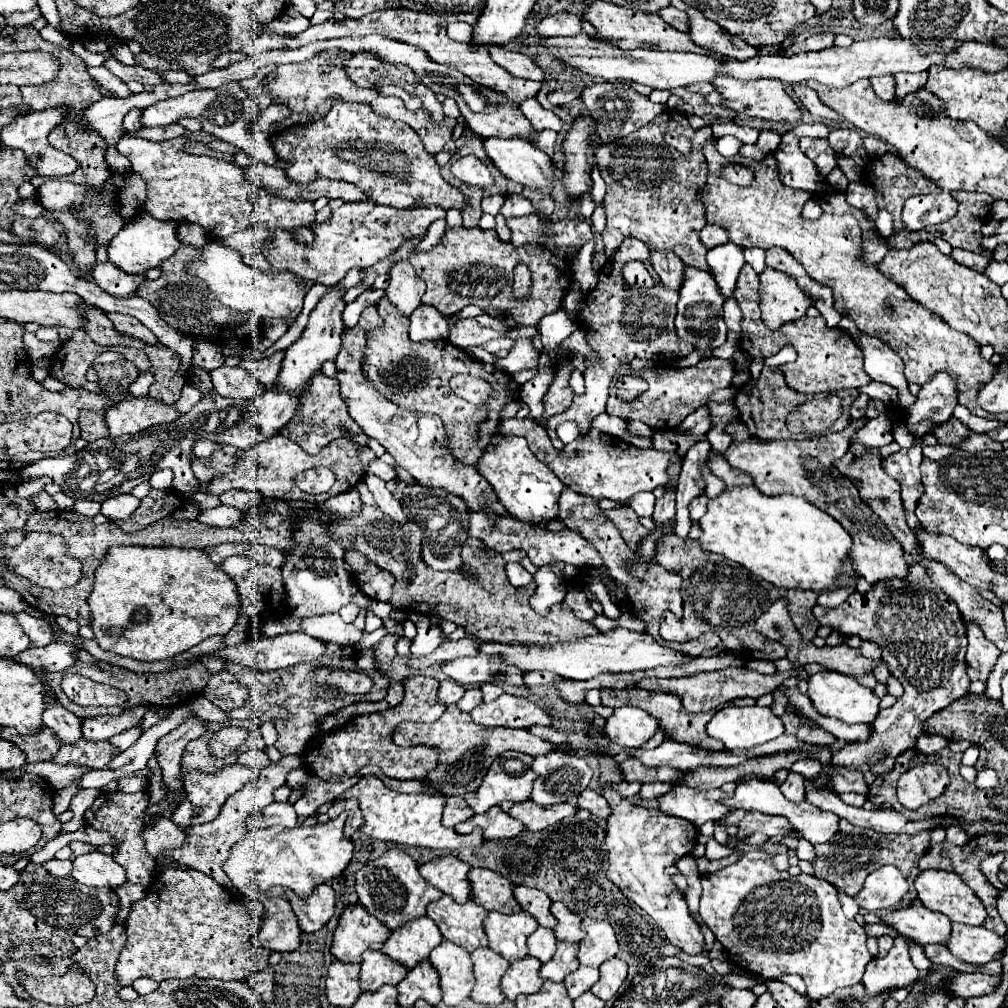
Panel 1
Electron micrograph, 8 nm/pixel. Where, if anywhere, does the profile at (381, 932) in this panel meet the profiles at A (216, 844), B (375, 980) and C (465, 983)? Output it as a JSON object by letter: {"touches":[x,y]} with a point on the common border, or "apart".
{"A":"apart","B":{"touches":[368,950]},"C":"apart"}

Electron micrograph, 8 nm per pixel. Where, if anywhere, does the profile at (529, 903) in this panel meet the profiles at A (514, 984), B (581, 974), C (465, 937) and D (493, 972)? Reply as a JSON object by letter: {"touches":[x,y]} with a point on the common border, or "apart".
{"A":"apart","B":"apart","C":"apart","D":"apart"}

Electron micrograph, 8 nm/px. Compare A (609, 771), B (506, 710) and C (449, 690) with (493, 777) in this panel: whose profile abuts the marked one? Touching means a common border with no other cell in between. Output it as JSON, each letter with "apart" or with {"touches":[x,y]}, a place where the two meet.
{"A":"apart","B":"apart","C":"apart"}

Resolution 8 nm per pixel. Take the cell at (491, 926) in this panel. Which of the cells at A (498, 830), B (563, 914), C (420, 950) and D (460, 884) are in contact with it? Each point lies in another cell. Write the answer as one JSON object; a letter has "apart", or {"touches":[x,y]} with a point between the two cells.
{"A":"apart","B":"apart","C":"apart","D":"apart"}

